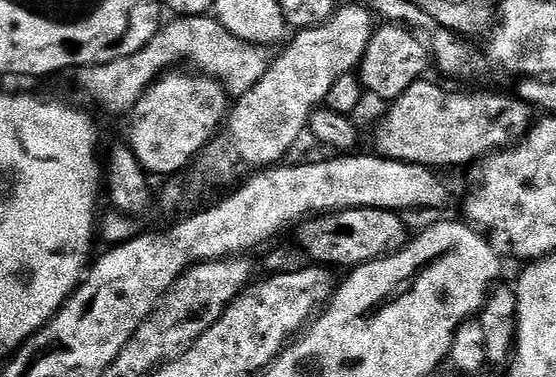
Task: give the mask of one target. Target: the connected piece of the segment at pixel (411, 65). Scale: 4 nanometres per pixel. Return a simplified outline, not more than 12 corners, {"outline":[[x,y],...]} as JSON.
{"outline":[[384,23],[358,76],[383,103],[398,100],[430,69],[427,44]]}

